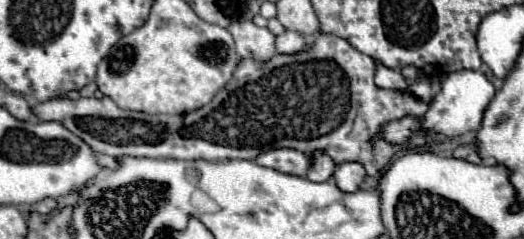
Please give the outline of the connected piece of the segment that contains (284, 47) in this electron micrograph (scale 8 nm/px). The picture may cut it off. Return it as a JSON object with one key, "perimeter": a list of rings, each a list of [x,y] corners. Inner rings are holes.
{"perimeter":[[[287,30],[277,36],[275,46],[277,46],[277,52],[281,52],[281,54],[297,54],[299,50],[307,48],[307,40],[301,34]]]}

